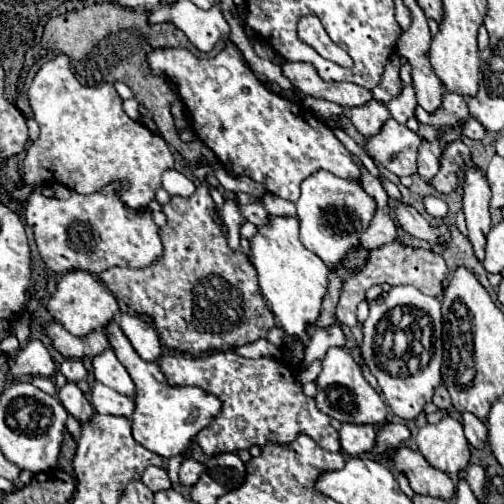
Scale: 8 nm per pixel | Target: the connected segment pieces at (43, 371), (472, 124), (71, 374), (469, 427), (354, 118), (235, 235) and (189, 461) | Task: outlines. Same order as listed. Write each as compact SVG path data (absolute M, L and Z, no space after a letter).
M32 339L24 349L20 349L10 365L10 373L16 377L22 377L22 375L52 377L54 369L56 369L56 365L54 365L48 349L38 339Z
M470 117L466 123L462 123L462 135L468 139L484 139L486 129L482 127L482 123L478 123L478 119Z
M70 359L70 361L64 361L64 363L60 365L60 371L62 371L62 375L64 375L68 381L72 381L72 383L78 383L78 381L86 379L86 375L88 375L80 359Z
M462 413L462 421L464 421L464 435L466 435L468 443L476 449L484 449L488 443L486 425L472 413Z
M374 99L374 101L370 101L370 103L362 105L362 107L348 109L346 117L352 121L352 125L358 129L358 133L364 139L368 139L370 135L378 135L378 131L382 129L382 125L390 117L390 113L388 113L384 103Z
M226 199L224 207L222 207L222 219L228 227L228 245L232 249L240 247L240 227L246 221L246 217L242 215L242 211L238 211L238 207L234 205L232 199Z
M184 457L182 467L180 467L180 483L186 487L192 487L198 481L200 473L202 473L202 465L194 461L192 457Z

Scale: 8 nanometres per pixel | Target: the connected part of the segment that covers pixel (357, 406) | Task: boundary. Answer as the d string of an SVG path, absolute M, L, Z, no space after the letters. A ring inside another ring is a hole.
M332 347L324 361L322 361L322 373L316 379L318 383L318 395L316 403L318 407L330 415L332 419L338 419L340 423L354 423L354 425L380 425L386 421L386 403L382 401L380 393L362 377L360 367L344 347Z

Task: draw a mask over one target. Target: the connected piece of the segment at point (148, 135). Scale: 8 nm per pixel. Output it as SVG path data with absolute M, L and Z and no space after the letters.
M58 55L40 67L28 97L34 119L40 125L40 137L26 151L22 183L12 189L14 199L24 203L36 187L52 185L52 181L76 193L94 193L112 179L128 181L122 201L132 209L142 209L154 199L156 189L162 187L162 173L174 167L172 151L160 135L124 113L122 99L112 83L100 87L80 85L70 69L70 59Z

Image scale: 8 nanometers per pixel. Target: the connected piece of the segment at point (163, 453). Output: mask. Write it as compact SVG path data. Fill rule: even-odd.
M112 321L106 327L106 331L108 331L108 339L110 339L110 345L112 345L116 357L128 369L128 373L138 389L136 399L134 399L136 409L132 415L134 439L164 459L190 453L192 441L220 413L222 401L216 395L206 393L200 387L170 387L164 379L164 373L160 371L160 367L156 363L148 363L148 361L140 359L140 355L134 351L134 347L130 345L130 341L126 339L126 335L122 333L122 329L118 327L116 321Z

